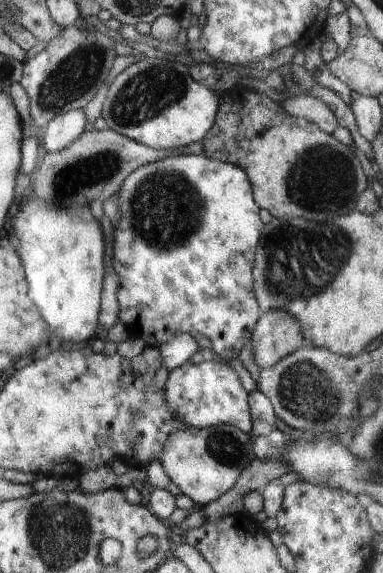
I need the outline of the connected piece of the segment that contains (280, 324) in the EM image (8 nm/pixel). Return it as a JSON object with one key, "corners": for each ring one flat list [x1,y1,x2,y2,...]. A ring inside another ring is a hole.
{"corners":[[287,311,261,312,252,340,253,357,259,368,275,367,281,357,297,352,303,343,301,330,294,314]]}

